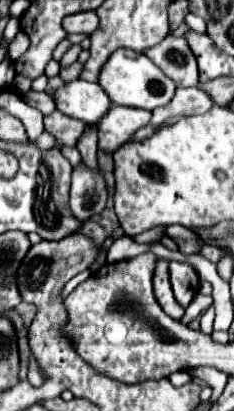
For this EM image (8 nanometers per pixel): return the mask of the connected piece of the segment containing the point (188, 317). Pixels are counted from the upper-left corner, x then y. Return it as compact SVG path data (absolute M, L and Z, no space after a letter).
M196 295L194 299L192 299L192 303L188 305L188 309L186 309L186 313L184 313L184 317L180 319L184 325L188 325L192 319L196 319L202 311L206 311L208 307L212 305L212 297L210 295Z

